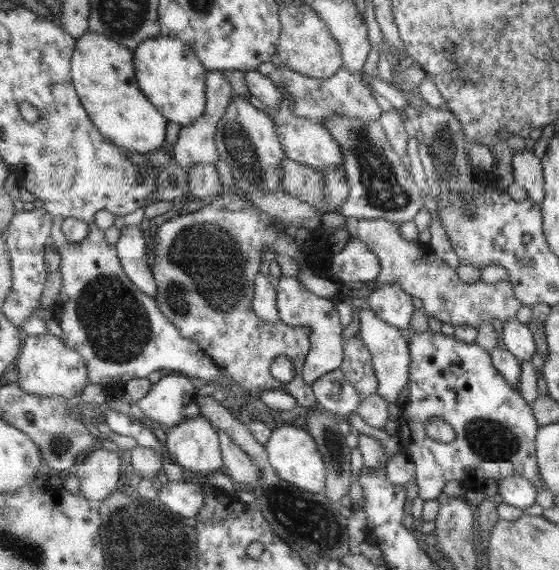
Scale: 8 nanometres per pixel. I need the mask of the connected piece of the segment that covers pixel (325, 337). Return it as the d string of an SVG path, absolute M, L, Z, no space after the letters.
M285 277L276 281L278 290L278 308L283 323L293 327L308 327L311 330L311 347L307 363L304 365L303 377L312 384L331 371L338 370L345 358L343 344L343 325L339 321L336 301L315 295L313 291L296 277Z

